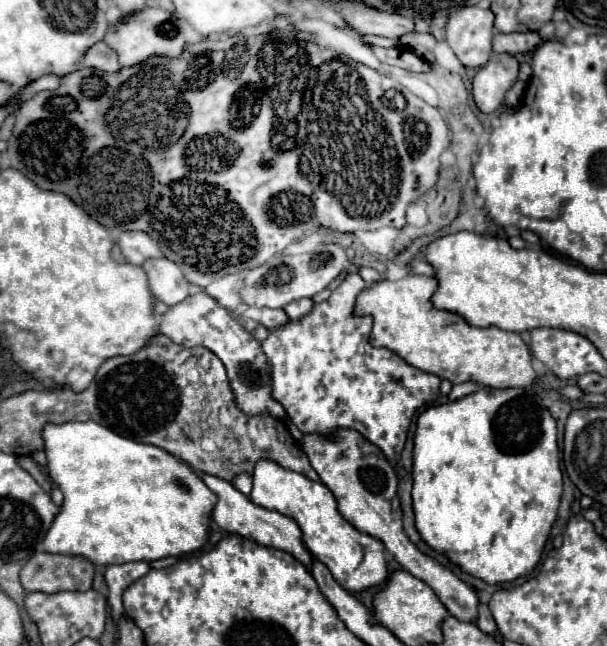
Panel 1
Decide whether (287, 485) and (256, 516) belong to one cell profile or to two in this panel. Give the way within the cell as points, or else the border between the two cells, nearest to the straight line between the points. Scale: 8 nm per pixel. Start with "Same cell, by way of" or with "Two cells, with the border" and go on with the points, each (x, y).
Two cells, with the border (249, 497), (257, 506), (262, 506), (270, 511), (277, 511), (279, 514), (295, 520), (303, 533), (303, 542), (311, 551), (314, 559)

